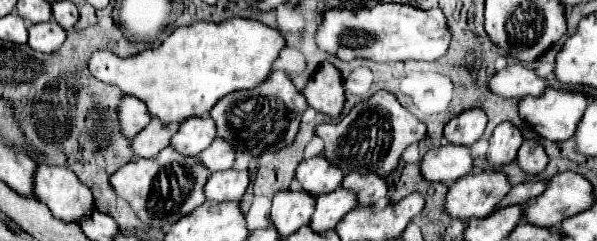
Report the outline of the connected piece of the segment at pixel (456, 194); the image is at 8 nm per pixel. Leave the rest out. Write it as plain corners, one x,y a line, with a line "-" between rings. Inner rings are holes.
482,171
466,175
450,185
446,195
446,211
464,221
486,217
498,209
498,203
510,191
508,175
502,171

